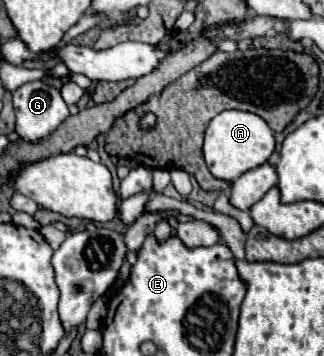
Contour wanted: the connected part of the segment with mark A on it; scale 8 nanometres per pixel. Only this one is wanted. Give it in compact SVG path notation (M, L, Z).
M222 111L218 113L208 129L206 129L206 137L204 137L204 159L206 165L210 169L210 173L216 179L222 181L234 181L236 177L240 177L242 173L260 167L268 161L268 157L274 151L274 135L272 129L268 127L268 123L248 111Z

